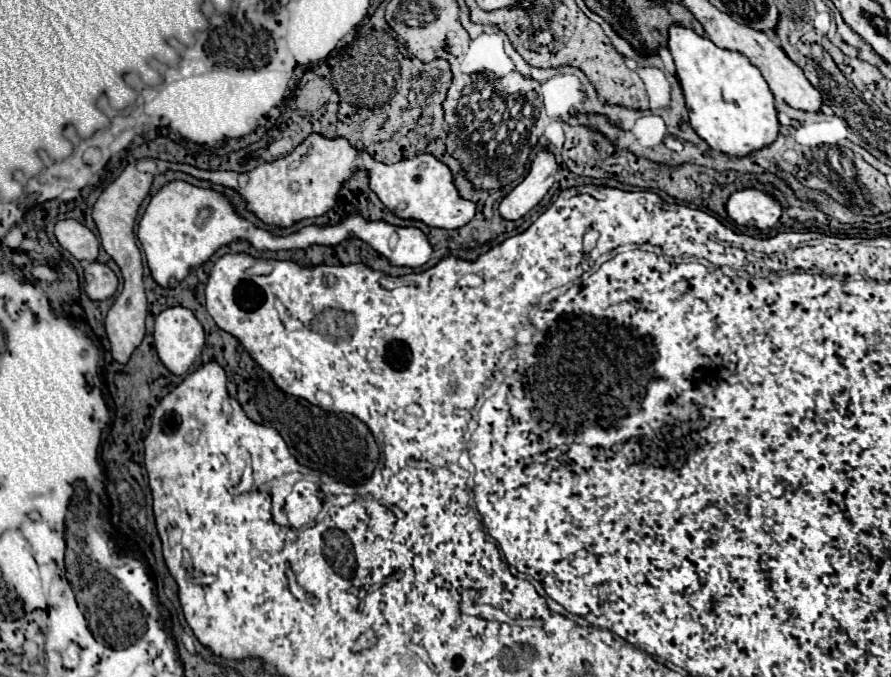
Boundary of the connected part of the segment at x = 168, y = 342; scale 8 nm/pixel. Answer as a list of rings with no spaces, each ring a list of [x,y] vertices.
[[[168,308],[156,316],[154,346],[160,362],[176,376],[186,374],[204,348],[204,330],[196,316],[182,308]]]

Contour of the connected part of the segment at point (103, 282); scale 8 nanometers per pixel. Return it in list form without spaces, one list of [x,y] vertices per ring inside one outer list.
[[[90,262],[84,266],[84,290],[90,300],[106,300],[118,288],[116,274],[100,262]]]

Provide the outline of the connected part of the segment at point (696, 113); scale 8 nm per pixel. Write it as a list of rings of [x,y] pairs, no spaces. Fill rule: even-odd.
[[[678,24],[670,28],[668,48],[678,70],[690,124],[712,150],[744,158],[776,142],[780,122],[774,96],[760,70],[746,56],[718,48],[710,38],[698,36],[694,30]]]

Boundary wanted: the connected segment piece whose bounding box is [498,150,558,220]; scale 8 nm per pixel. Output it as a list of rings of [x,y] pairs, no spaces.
[[[540,150],[534,158],[528,176],[520,186],[516,186],[500,204],[498,212],[504,220],[518,220],[528,214],[550,190],[554,184],[554,176],[558,172],[558,164],[548,150]]]

